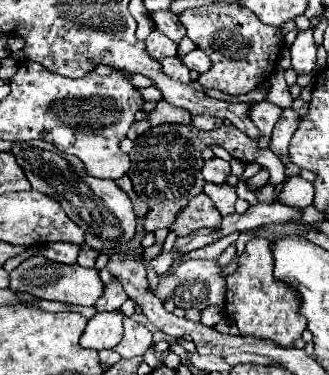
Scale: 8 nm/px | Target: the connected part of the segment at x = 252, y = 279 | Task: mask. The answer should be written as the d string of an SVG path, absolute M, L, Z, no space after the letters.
M252 238L238 258L238 270L226 278L226 314L234 320L242 336L256 336L274 340L280 346L290 348L296 338L306 330L306 318L298 314L300 298L294 286L274 278L272 240Z

